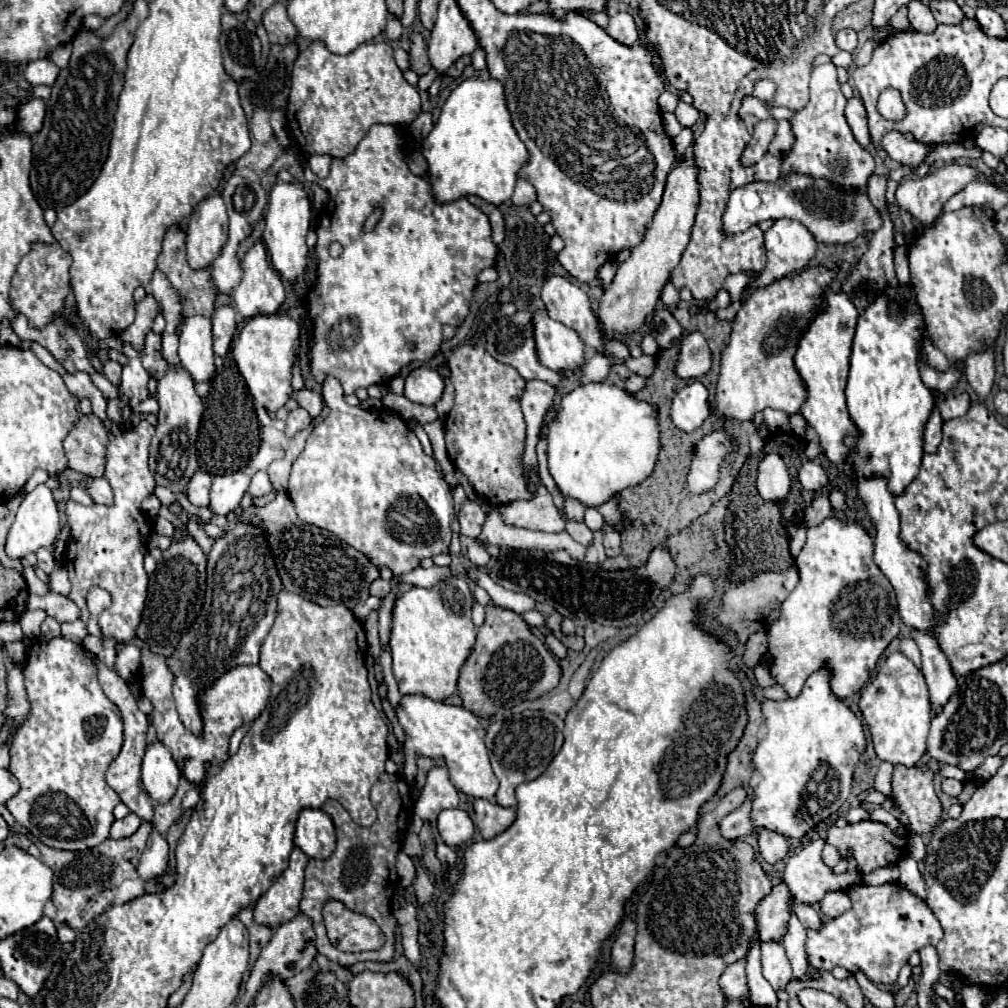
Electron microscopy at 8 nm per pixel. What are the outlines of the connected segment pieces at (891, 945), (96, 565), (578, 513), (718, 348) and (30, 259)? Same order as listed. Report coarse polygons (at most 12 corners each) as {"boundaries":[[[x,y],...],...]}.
{"boundaries":[[[900,883],[852,885],[854,907],[808,931],[816,971],[896,983],[938,945],[930,907]],[[148,421],[112,435],[112,505],[66,503],[70,599],[110,593],[102,637],[136,637],[148,591]],[[564,497],[564,515],[572,521],[584,521],[586,505]],[[706,309],[672,315],[686,331],[700,331],[712,349],[714,365],[700,381],[716,381],[720,353],[730,341],[730,323]],[[36,243],[12,277],[34,327],[62,313],[72,257]]]}

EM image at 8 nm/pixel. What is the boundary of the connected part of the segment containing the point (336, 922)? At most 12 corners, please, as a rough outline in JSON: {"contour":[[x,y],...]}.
{"contour":[[326,903],[328,939],[340,951],[376,951],[386,941],[370,917]]}

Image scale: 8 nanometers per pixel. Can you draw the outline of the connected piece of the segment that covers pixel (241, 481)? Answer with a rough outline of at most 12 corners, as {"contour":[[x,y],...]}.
{"contour":[[244,471],[218,475],[210,489],[210,509],[236,509],[250,477]]}

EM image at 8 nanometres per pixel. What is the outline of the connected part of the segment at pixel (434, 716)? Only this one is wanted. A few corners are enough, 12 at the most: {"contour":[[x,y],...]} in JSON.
{"contour":[[402,697],[402,755],[442,759],[460,793],[494,801],[486,731],[464,707]]}

